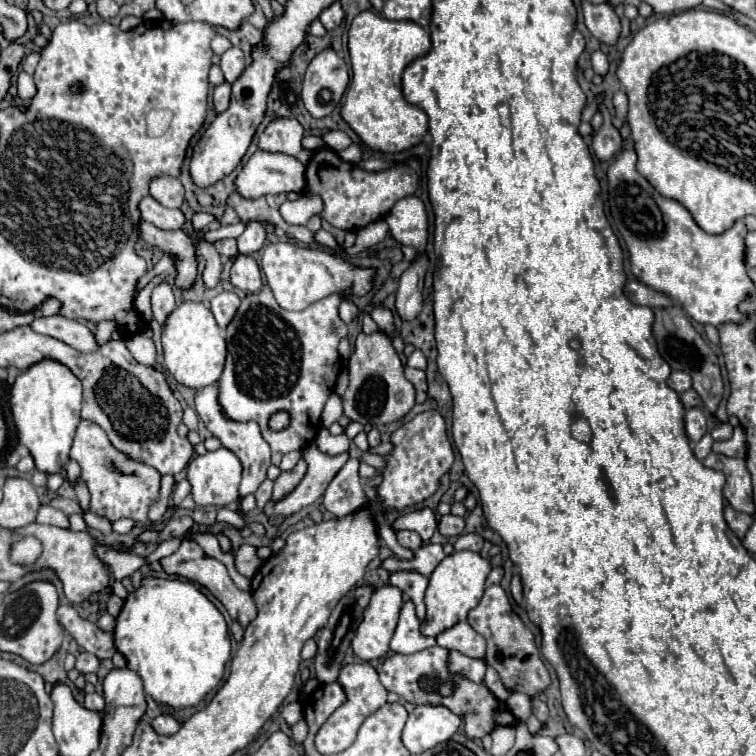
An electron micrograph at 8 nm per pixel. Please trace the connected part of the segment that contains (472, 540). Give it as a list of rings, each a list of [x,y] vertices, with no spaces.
[[[462,534],[456,538],[454,542],[454,550],[462,552],[462,550],[470,550],[470,552],[480,552],[484,544],[484,538],[480,534]]]

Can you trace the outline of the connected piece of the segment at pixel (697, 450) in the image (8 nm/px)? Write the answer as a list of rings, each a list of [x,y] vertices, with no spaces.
[[[710,434],[702,436],[702,440],[698,440],[698,442],[694,442],[694,444],[692,444],[692,452],[694,452],[694,456],[696,456],[698,460],[704,460],[704,458],[710,454],[712,444],[714,444],[714,440],[712,440],[712,436],[710,436]]]

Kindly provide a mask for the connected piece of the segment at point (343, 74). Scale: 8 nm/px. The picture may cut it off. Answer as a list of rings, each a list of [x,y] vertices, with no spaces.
[[[332,48],[322,50],[308,64],[302,80],[302,102],[314,118],[328,116],[348,86],[348,66]]]

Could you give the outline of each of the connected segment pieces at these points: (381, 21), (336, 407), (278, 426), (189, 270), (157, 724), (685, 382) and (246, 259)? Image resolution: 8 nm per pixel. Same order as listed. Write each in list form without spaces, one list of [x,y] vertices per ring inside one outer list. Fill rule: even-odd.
[[[360,12],[348,32],[352,82],[342,100],[342,118],[360,140],[378,152],[402,152],[420,144],[428,116],[402,96],[404,68],[430,50],[430,34],[416,22],[394,22],[372,12]]]
[[[332,394],[322,412],[322,426],[330,428],[334,422],[340,420],[340,416],[342,416],[342,400],[336,398],[336,394]]]
[[[276,412],[276,414],[268,420],[270,430],[284,430],[284,428],[288,428],[288,424],[290,424],[290,414],[288,414],[288,412]]]
[[[140,222],[140,230],[142,238],[150,246],[174,258],[176,286],[182,290],[192,288],[198,278],[198,258],[194,240],[188,234],[184,234],[184,230],[158,230],[148,222]]]
[[[160,714],[150,724],[158,734],[164,734],[164,736],[170,736],[170,734],[178,732],[178,728],[180,728],[180,722],[172,714]]]
[[[676,370],[676,372],[672,372],[670,378],[668,378],[668,386],[670,386],[672,390],[676,390],[678,394],[682,394],[682,392],[686,392],[686,390],[692,386],[692,380],[690,380],[688,374]]]
[[[238,254],[230,272],[230,282],[246,294],[258,294],[262,288],[262,274],[250,256]]]

